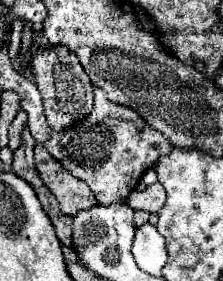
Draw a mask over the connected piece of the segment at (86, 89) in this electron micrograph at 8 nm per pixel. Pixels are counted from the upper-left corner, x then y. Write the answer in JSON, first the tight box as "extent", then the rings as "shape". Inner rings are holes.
{"extent":[32,47,94,131],"shape":[[[40,47],[32,55],[32,73],[36,87],[44,99],[48,125],[54,131],[64,131],[90,115],[94,103],[94,87],[90,83],[90,77],[82,69],[78,57],[72,51],[68,51],[66,47],[48,47],[48,49]]]}

